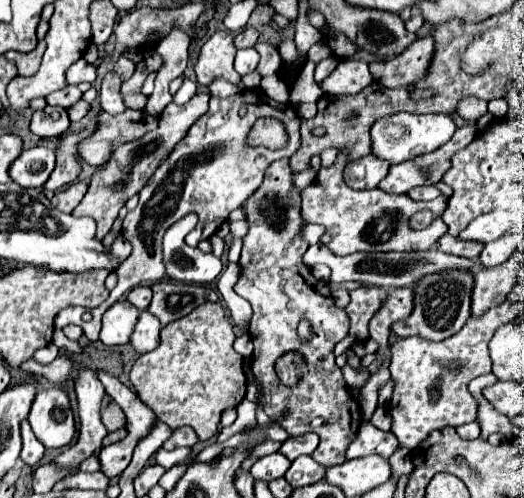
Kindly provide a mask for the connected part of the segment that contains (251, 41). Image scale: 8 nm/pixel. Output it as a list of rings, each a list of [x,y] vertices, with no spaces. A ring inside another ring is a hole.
[[[248,27],[248,33],[246,33],[246,31],[244,31],[244,33],[238,33],[238,35],[236,35],[236,39],[234,39],[234,43],[236,43],[236,47],[238,47],[238,49],[254,47],[254,45],[256,45],[256,41],[258,41],[258,31],[256,31],[256,29],[252,29],[252,27]]]

